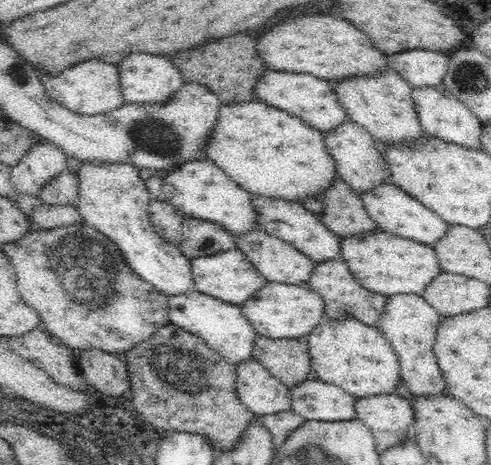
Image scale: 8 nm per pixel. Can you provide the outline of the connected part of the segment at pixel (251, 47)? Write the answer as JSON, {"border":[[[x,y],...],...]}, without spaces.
{"border":[[[244,34],[228,36],[226,40],[220,40],[220,42],[210,42],[198,50],[178,52],[172,56],[172,60],[186,76],[185,82],[195,82],[209,88],[223,104],[238,104],[238,102],[252,100],[256,84],[266,72],[266,64],[258,58],[254,38]]]}

